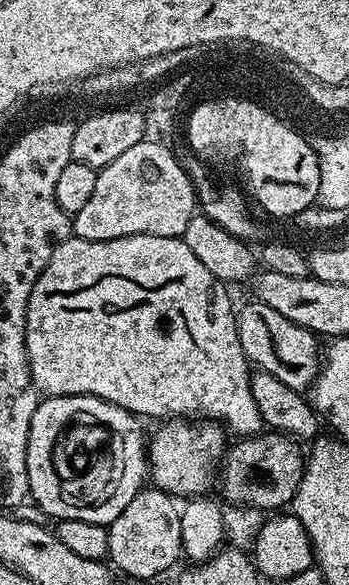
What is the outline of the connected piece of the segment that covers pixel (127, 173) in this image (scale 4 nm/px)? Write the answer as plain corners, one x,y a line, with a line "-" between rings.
149,142
131,145
127,153
115,157
111,165
98,170
95,190
87,205
72,216
76,238
107,241
128,235
184,236
187,221
191,221
195,213
195,184
181,167
177,155
173,156
161,143

